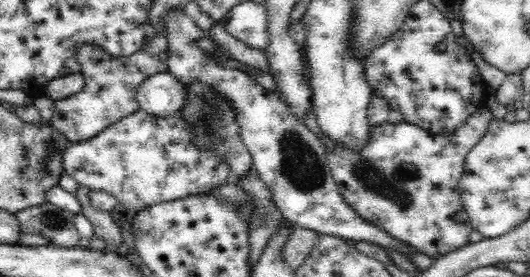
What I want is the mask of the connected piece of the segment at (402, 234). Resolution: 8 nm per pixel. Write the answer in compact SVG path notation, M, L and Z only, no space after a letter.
M484 106L471 114L466 124L456 128L451 135L431 135L421 127L405 121L386 122L371 127L371 137L363 144L361 151L341 147L325 135L327 159L340 195L359 217L434 260L466 246L473 227L470 226L468 213L464 210L458 193L459 178L467 154L486 134L492 118L490 109Z

